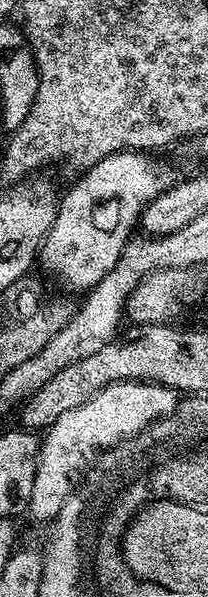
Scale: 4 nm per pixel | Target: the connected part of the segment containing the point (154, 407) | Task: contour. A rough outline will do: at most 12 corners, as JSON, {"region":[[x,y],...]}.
{"region":[[111,383],[61,413],[39,445],[29,515],[54,520],[95,447],[110,449],[180,396]]}

